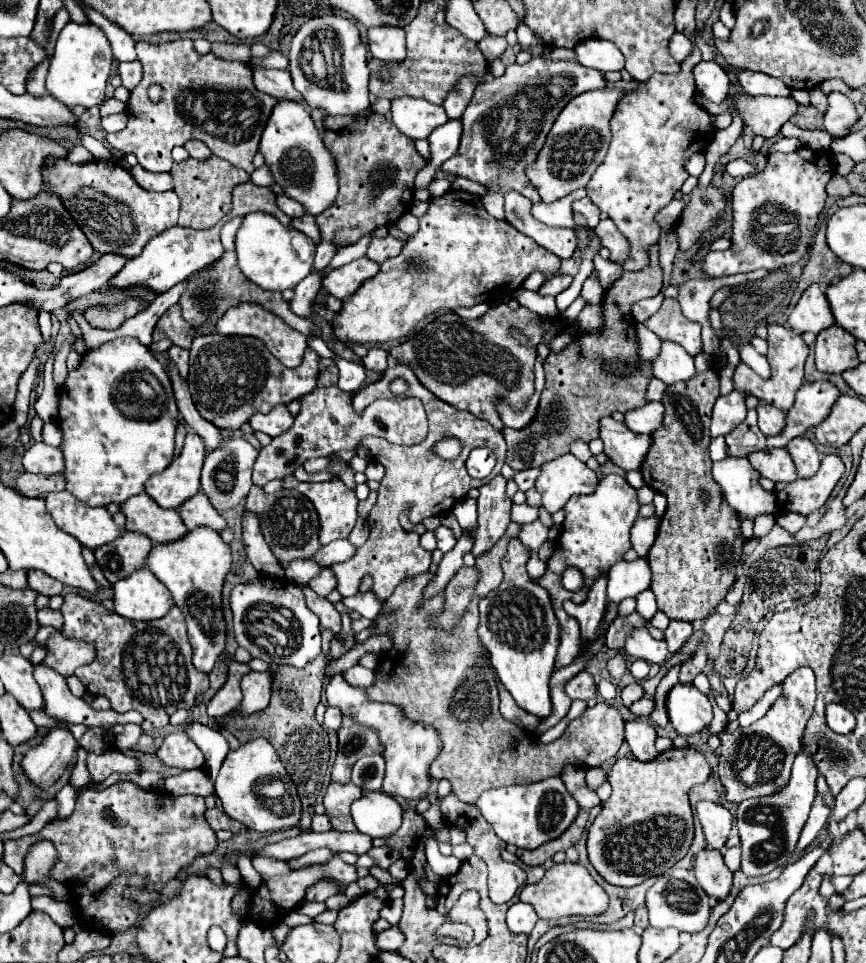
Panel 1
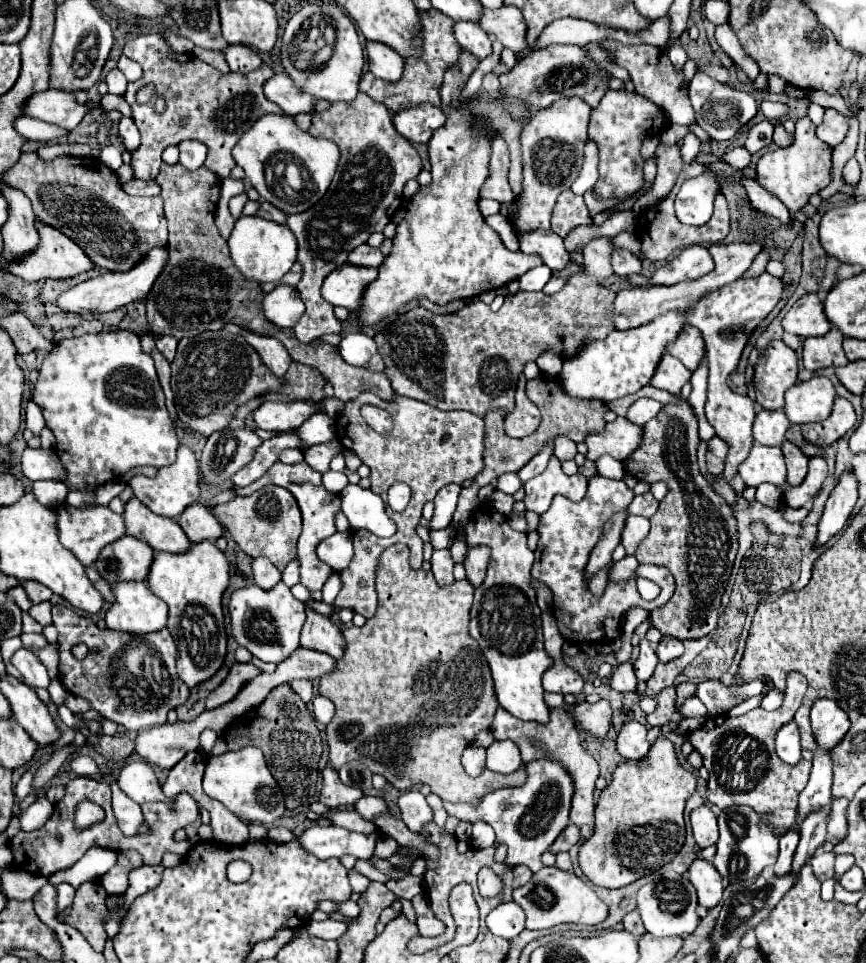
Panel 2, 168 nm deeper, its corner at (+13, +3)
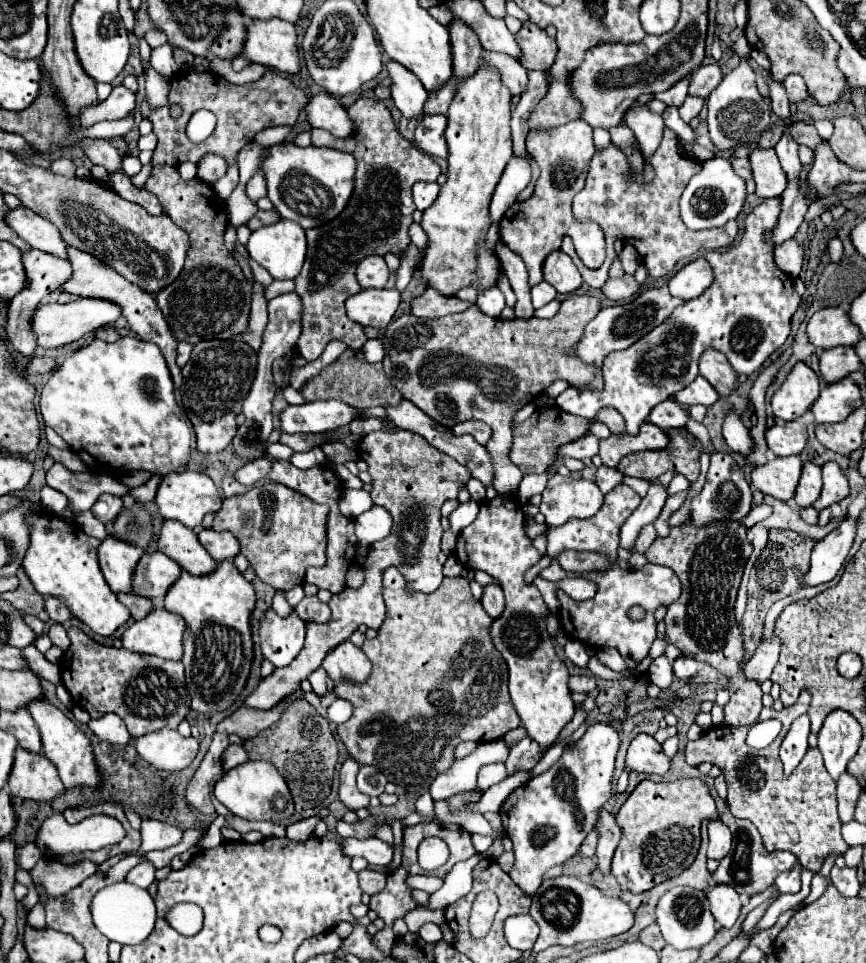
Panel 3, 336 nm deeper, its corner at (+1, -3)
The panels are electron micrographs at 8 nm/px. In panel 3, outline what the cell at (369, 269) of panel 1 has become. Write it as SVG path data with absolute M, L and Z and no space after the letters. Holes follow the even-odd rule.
M363 289L359 295L349 297L345 307L347 307L347 315L359 325L385 329L391 323L395 311L399 309L399 303L401 303L401 293L397 289Z

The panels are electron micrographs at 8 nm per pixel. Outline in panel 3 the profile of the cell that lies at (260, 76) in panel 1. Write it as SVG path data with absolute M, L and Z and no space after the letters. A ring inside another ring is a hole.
M321 93L321 95L311 97L305 111L309 115L307 121L313 127L325 129L325 131L329 131L329 133L333 133L335 137L341 137L341 139L355 135L355 123L347 115L347 109L331 95Z

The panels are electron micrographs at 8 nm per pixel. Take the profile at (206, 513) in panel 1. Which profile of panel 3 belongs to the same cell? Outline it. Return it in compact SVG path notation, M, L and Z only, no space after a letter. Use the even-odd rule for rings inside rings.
M201 529L199 541L217 563L225 559L235 559L235 555L239 553L239 541L231 533L217 533L213 529Z

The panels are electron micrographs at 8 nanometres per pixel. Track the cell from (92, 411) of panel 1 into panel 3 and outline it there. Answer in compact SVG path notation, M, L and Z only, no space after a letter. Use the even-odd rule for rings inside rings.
M121 337L119 341L115 343L105 343L105 341L99 341L95 339L91 345L87 347L81 347L79 351L75 351L73 355L69 355L65 359L65 363L49 377L47 385L43 387L43 393L41 393L41 401L39 401L39 409L41 409L41 415L45 419L45 425L55 429L57 435L61 435L67 445L83 459L83 463L89 467L91 473L97 473L97 475L111 475L115 479L123 477L123 473L127 471L149 471L149 473L159 473L159 475L167 475L167 473L173 473L177 471L177 467L185 465L189 461L189 443L191 443L191 427L189 423L183 419L183 413L175 401L175 395L173 395L173 381L171 381L171 375L169 375L169 369L167 369L167 363L165 363L165 357L163 353L159 351L159 347L155 343L147 343L147 341L141 341L137 337Z

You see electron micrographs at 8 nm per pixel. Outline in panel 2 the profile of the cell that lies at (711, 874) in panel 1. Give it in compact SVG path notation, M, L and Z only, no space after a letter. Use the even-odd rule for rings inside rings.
M697 857L687 873L689 873L689 881L697 889L699 903L707 909L715 907L721 901L721 893L723 893L723 881L719 871L709 861Z

